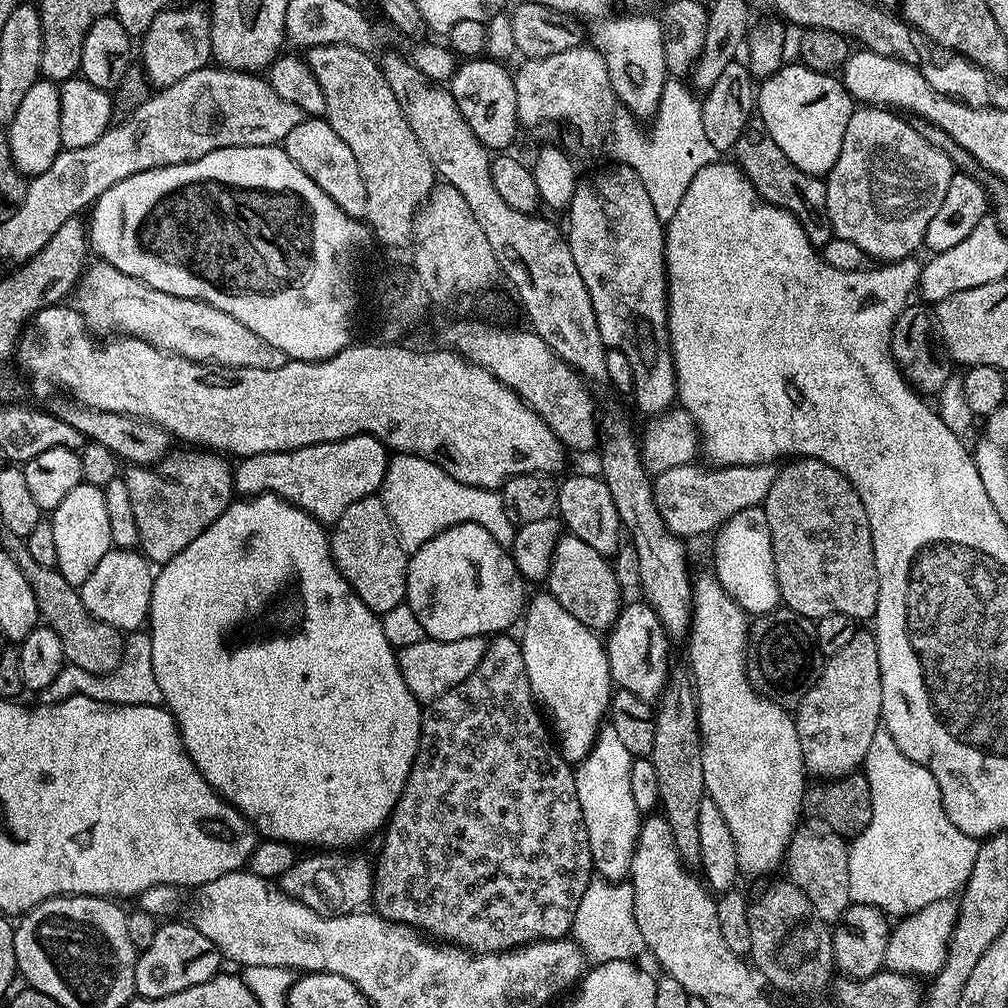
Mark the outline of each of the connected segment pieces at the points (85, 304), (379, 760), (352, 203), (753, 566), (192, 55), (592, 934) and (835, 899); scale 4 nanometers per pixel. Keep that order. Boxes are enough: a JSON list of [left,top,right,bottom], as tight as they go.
[[78,262,290,370],[147,494,422,850],[282,118,366,217],[714,507,781,618],[138,8,212,89],[572,876,646,964],[786,822,852,922]]

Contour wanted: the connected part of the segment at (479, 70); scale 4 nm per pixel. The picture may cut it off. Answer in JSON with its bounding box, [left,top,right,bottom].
[450,58,520,150]

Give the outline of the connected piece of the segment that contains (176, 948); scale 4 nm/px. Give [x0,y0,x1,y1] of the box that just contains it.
[134,922,221,1000]

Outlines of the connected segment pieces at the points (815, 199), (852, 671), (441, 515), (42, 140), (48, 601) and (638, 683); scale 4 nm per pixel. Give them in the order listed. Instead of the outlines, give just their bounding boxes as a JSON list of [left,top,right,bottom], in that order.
[[734,119,832,250],[794,630,882,778],[378,454,517,554],[6,78,62,178],[3,531,125,673],[606,599,670,702]]

